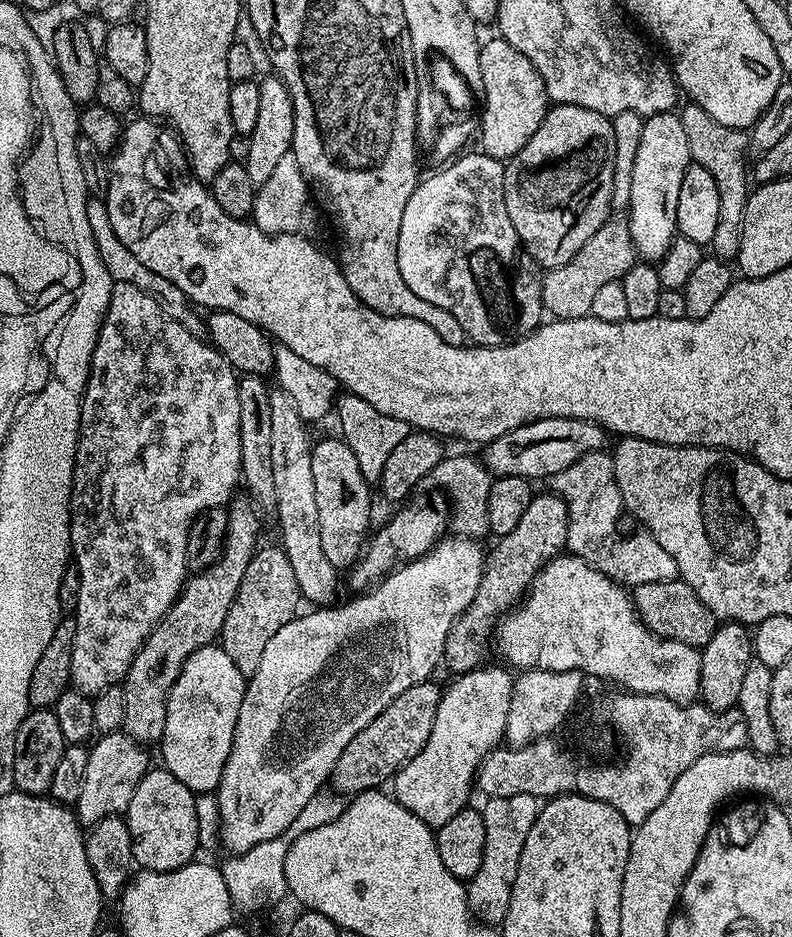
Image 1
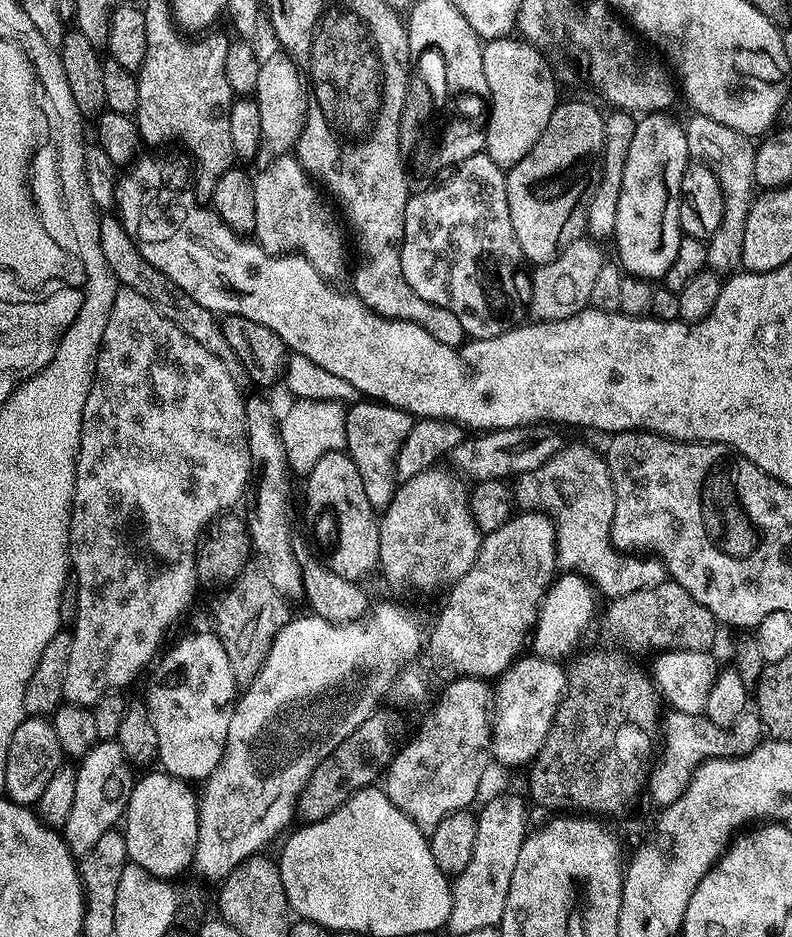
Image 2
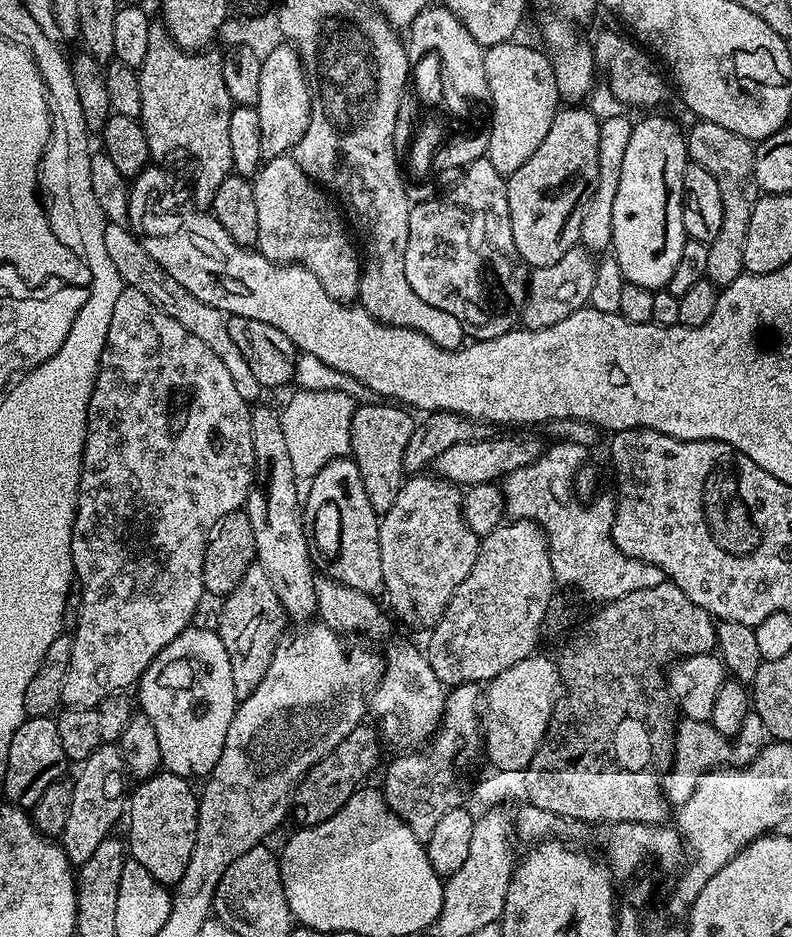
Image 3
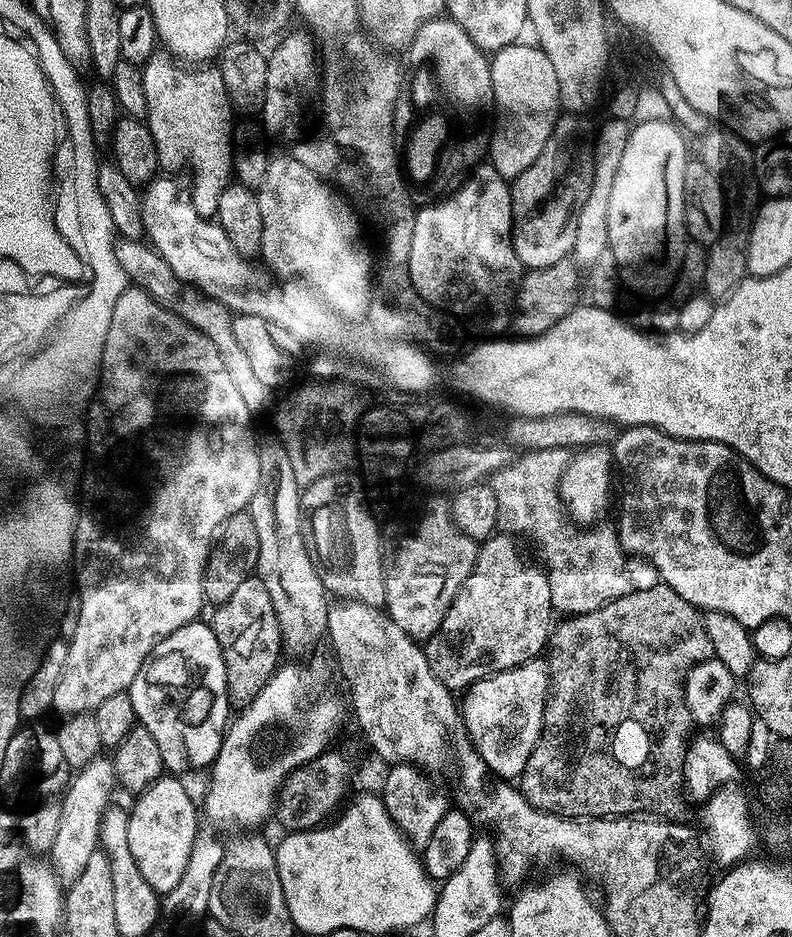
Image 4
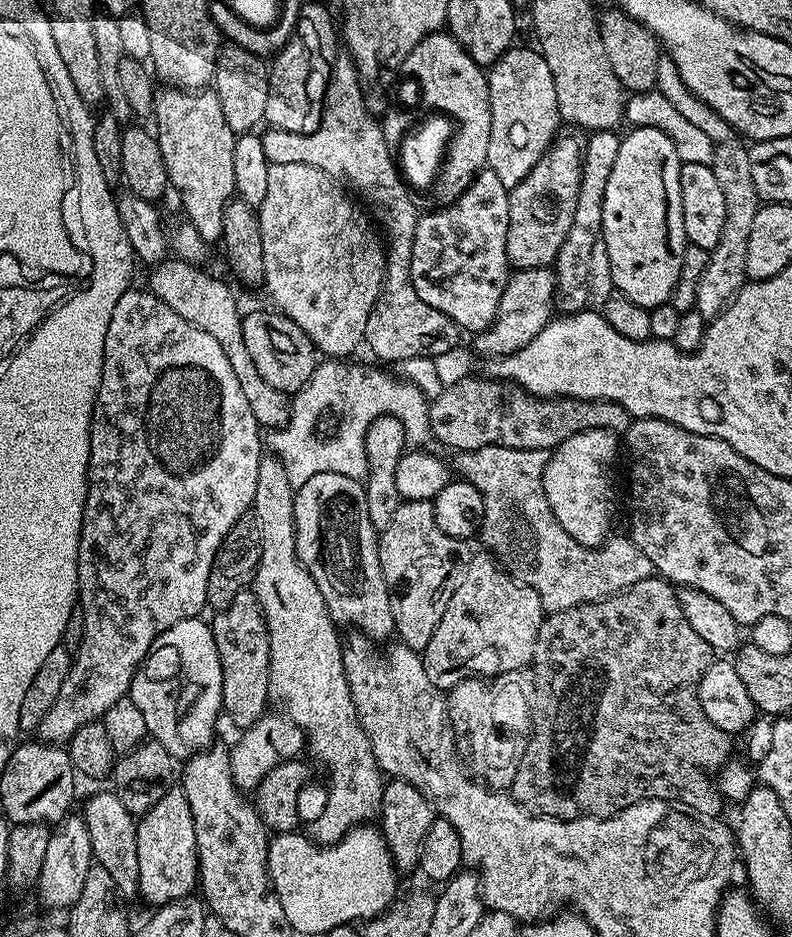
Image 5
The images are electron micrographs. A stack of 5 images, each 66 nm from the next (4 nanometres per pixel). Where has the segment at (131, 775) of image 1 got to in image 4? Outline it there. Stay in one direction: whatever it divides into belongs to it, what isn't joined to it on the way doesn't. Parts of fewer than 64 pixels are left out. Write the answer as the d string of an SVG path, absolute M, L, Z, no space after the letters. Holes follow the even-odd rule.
M97 758L85 768L79 769L71 777L68 787L64 789L62 799L59 801L62 819L58 822L58 834L54 838L54 846L50 853L50 867L56 873L57 880L65 885L73 884L81 877L90 854L94 854L101 847L100 825L104 813L110 807L108 799L111 798L112 791L117 791L117 788L111 759Z

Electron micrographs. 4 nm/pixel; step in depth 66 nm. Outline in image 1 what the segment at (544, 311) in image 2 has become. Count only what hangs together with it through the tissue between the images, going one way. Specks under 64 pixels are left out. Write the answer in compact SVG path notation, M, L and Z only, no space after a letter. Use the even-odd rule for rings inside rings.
M627 219L605 220L594 238L590 238L590 242L586 242L586 246L582 246L582 250L578 250L578 254L570 258L570 262L557 268L549 268L543 273L542 298L545 313L558 320L589 315L597 291L606 286L606 282L621 280L626 270L630 270L637 260L636 247L630 238Z

